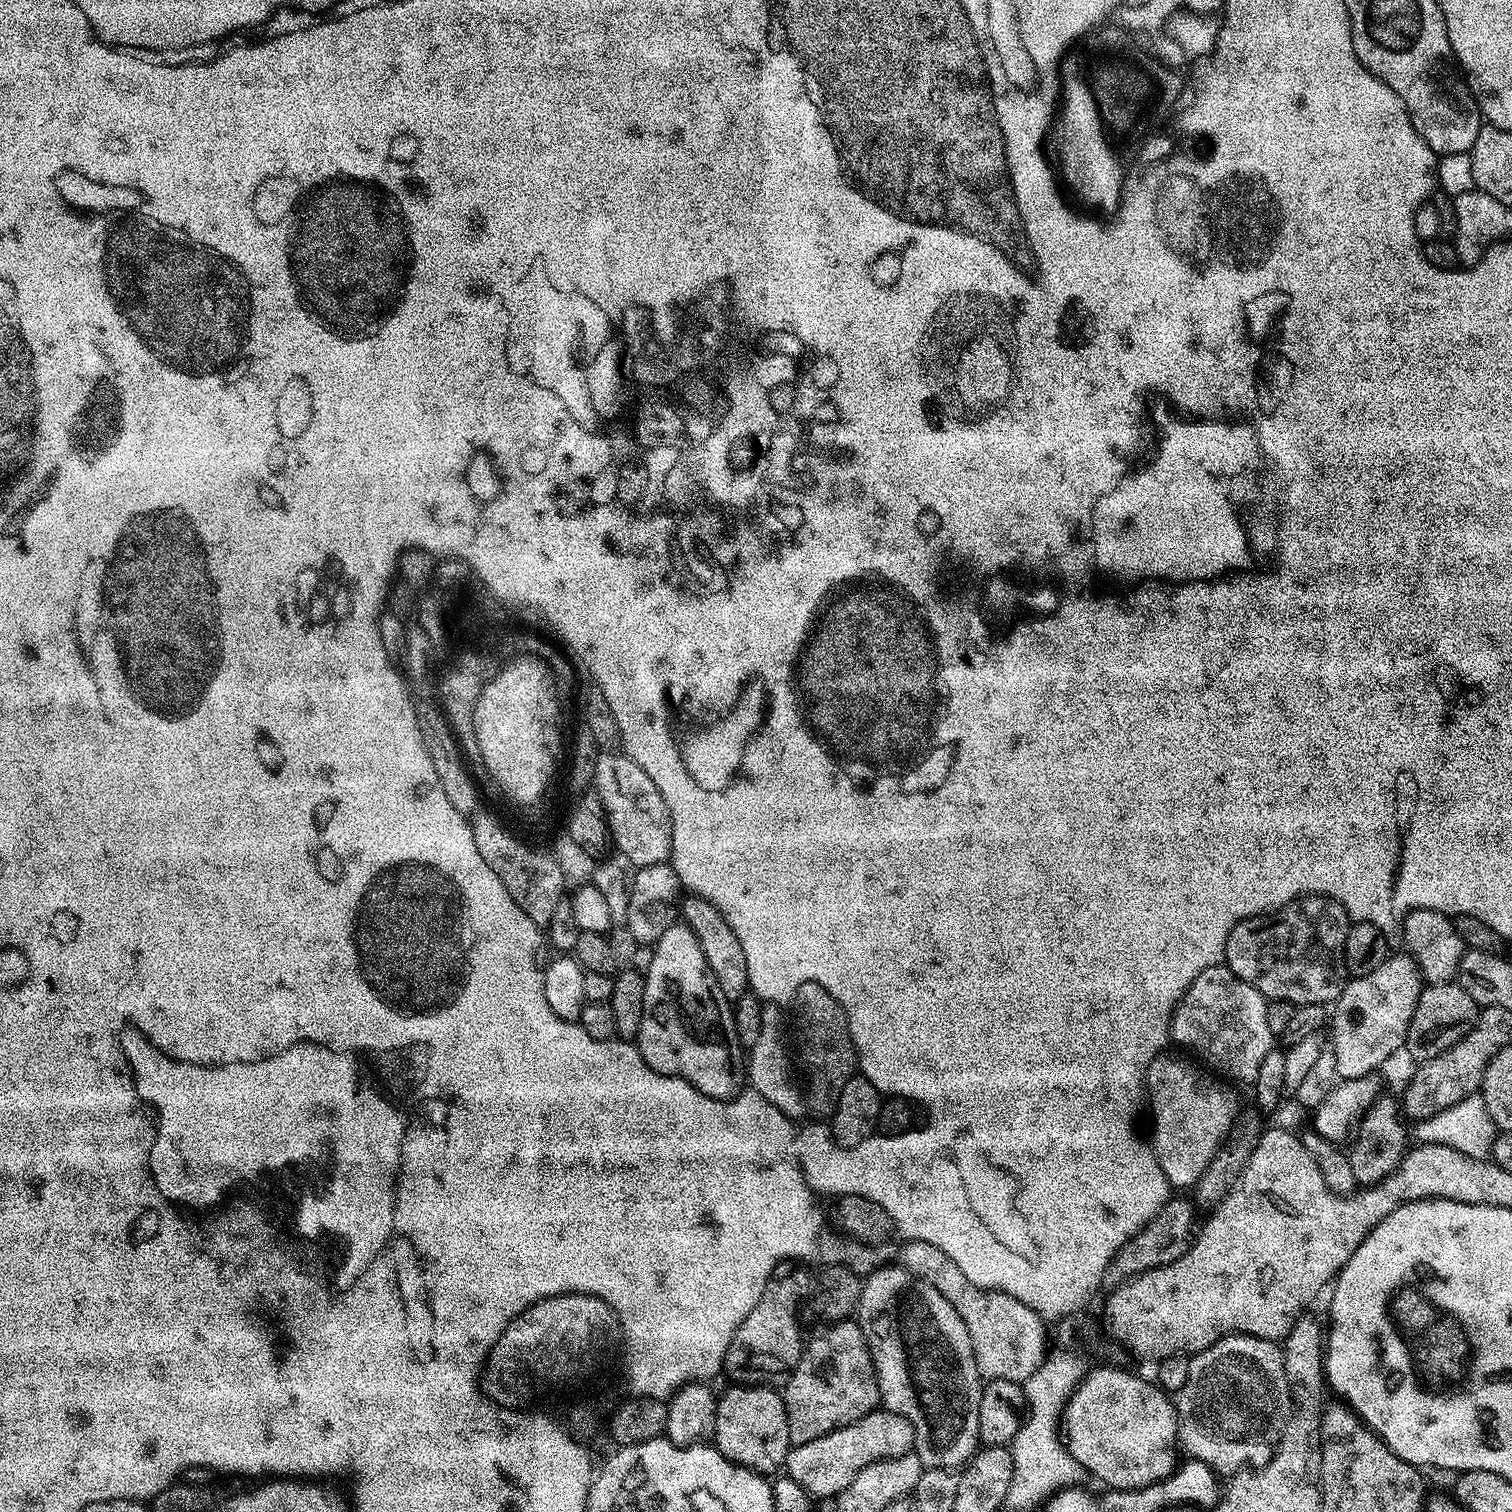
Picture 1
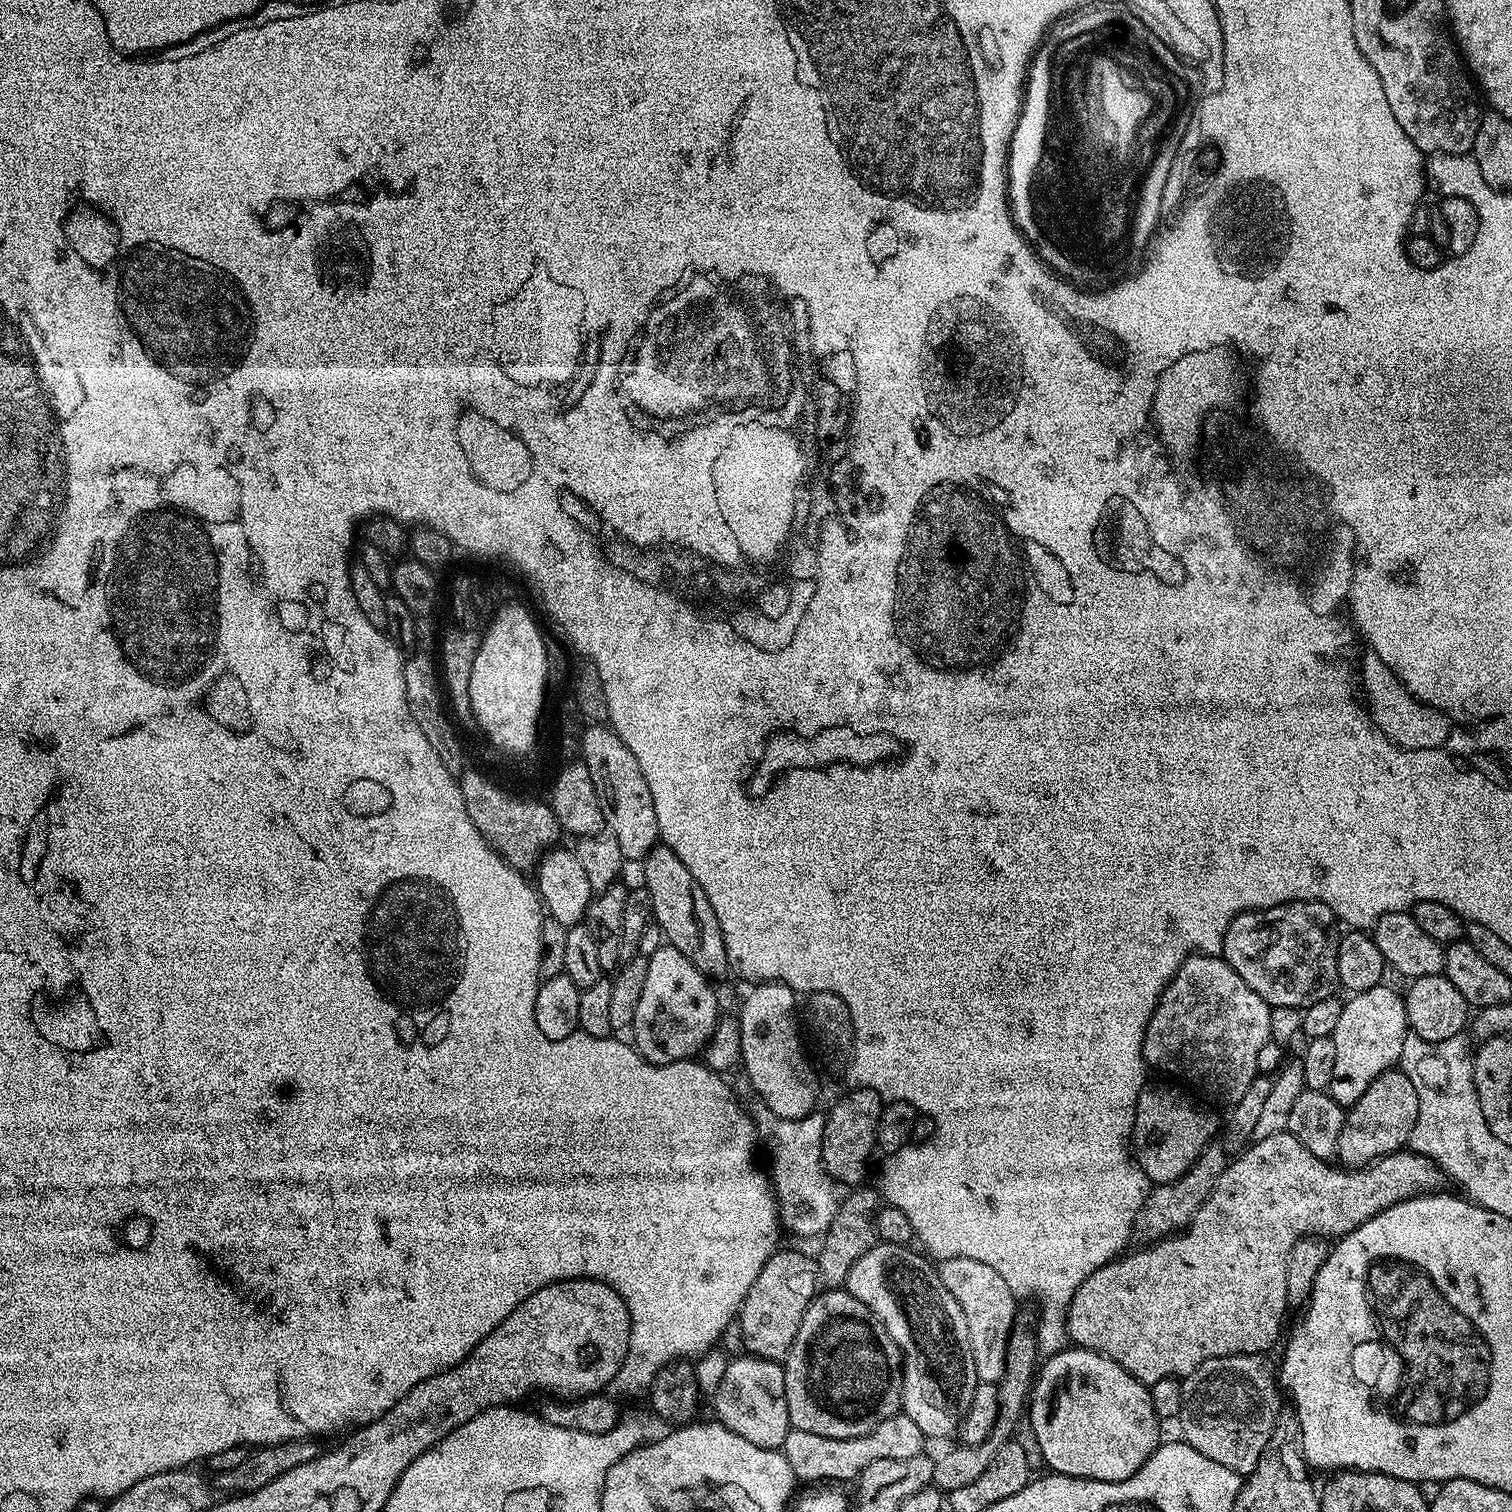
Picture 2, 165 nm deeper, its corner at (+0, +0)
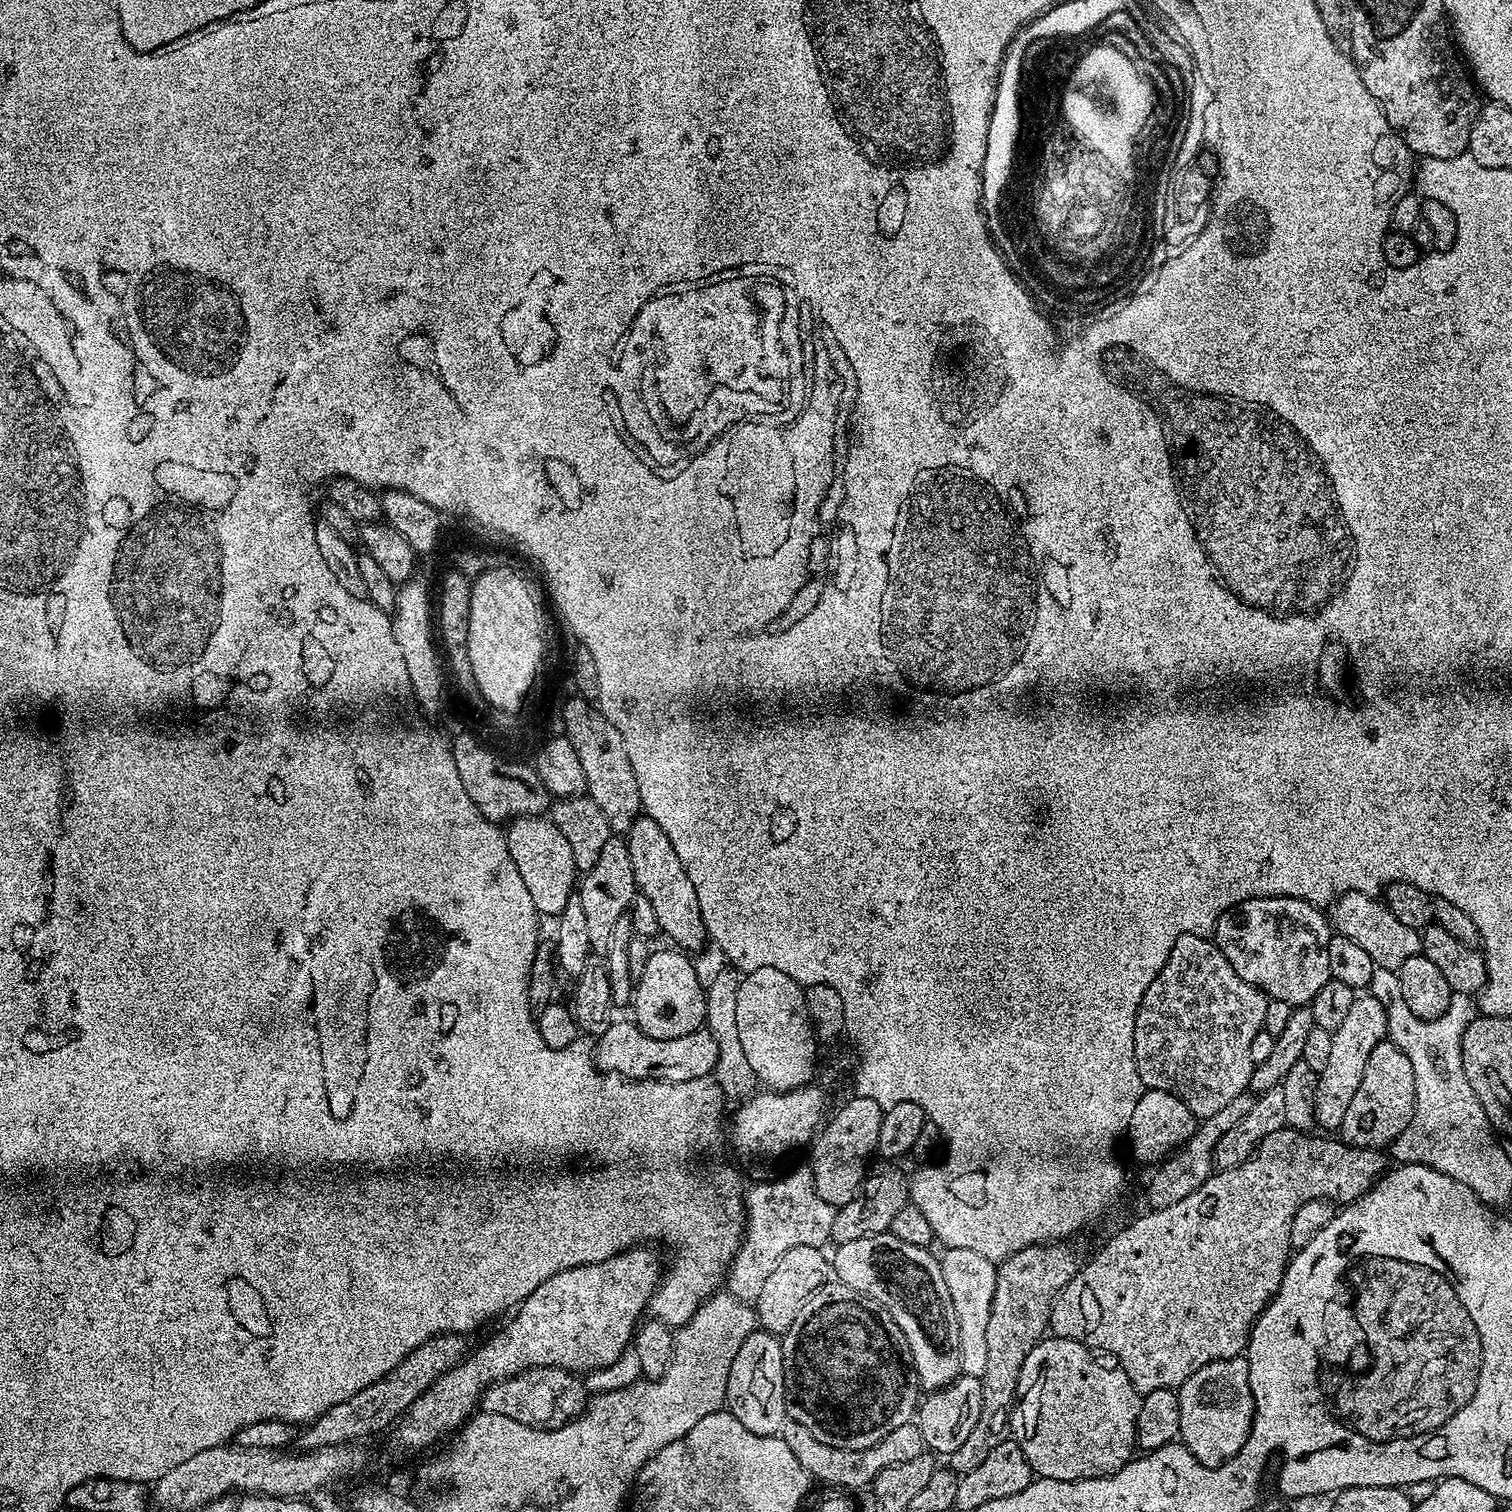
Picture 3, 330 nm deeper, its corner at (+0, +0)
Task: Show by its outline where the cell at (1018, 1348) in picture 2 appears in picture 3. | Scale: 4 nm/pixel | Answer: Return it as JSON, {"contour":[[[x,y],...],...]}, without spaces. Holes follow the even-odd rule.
{"contour":[[[1064,1242],[1034,1244],[999,1261],[994,1286],[990,1322],[986,1326],[986,1370],[982,1382],[982,1414],[970,1438],[946,1457],[947,1467],[957,1474],[975,1470],[1010,1432],[1014,1405],[1018,1400],[1016,1383],[1020,1371],[1034,1346],[1045,1339],[1052,1322],[1052,1307],[1059,1292],[1076,1277],[1076,1256]],[[1008,1423],[1009,1428],[1008,1428]]]}

